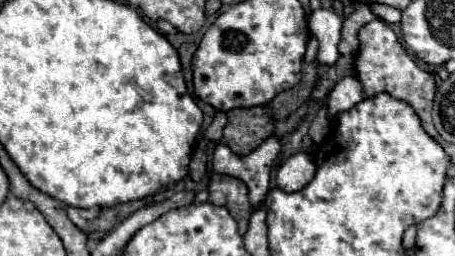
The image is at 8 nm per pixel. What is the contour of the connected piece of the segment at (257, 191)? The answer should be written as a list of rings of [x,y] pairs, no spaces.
[[[276,138],[264,140],[256,150],[246,156],[234,154],[226,144],[218,144],[212,160],[212,168],[218,174],[228,174],[242,180],[248,186],[248,198],[254,206],[258,206],[268,194],[270,166],[280,150],[280,142]]]

